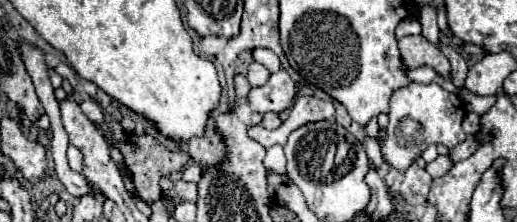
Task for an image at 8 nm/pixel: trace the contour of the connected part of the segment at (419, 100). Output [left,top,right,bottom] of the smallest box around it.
[378,82,466,172]

